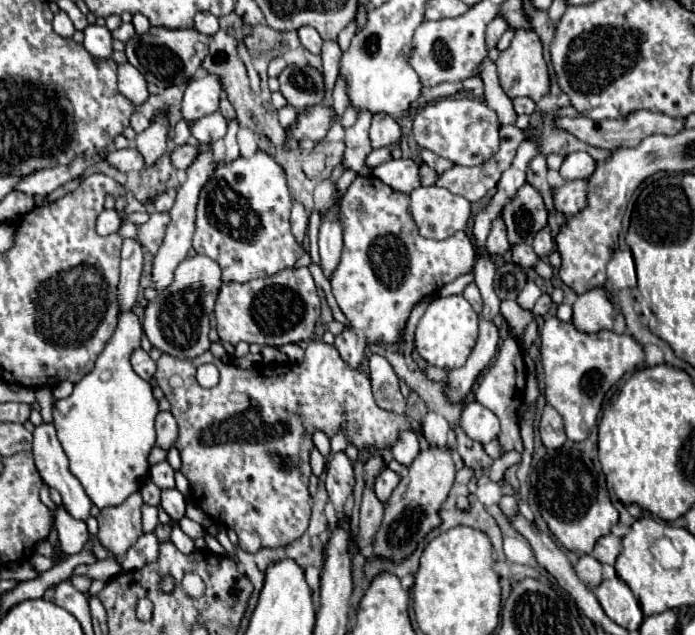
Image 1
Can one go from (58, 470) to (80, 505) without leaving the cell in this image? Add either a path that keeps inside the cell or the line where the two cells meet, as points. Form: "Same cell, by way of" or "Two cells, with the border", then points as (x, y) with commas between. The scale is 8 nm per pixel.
Same cell, by way of (73, 487)

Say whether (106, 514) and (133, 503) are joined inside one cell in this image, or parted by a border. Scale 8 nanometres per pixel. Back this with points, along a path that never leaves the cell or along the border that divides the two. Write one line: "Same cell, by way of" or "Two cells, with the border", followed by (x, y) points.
Same cell, by way of (111, 512)

